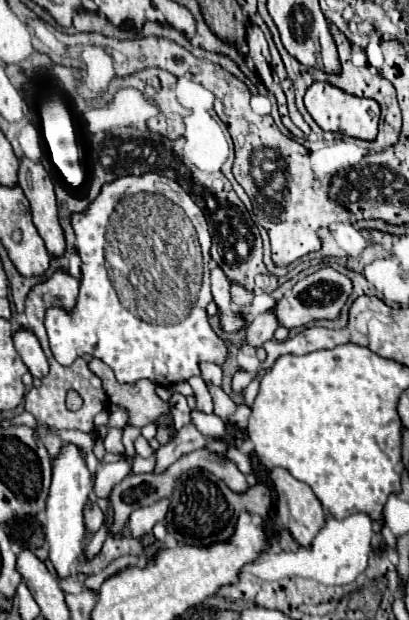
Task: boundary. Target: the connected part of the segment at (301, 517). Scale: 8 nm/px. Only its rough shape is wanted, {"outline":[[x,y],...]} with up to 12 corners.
{"outline":[[272,469],[276,515],[300,545],[324,525],[322,503],[286,469]]}

